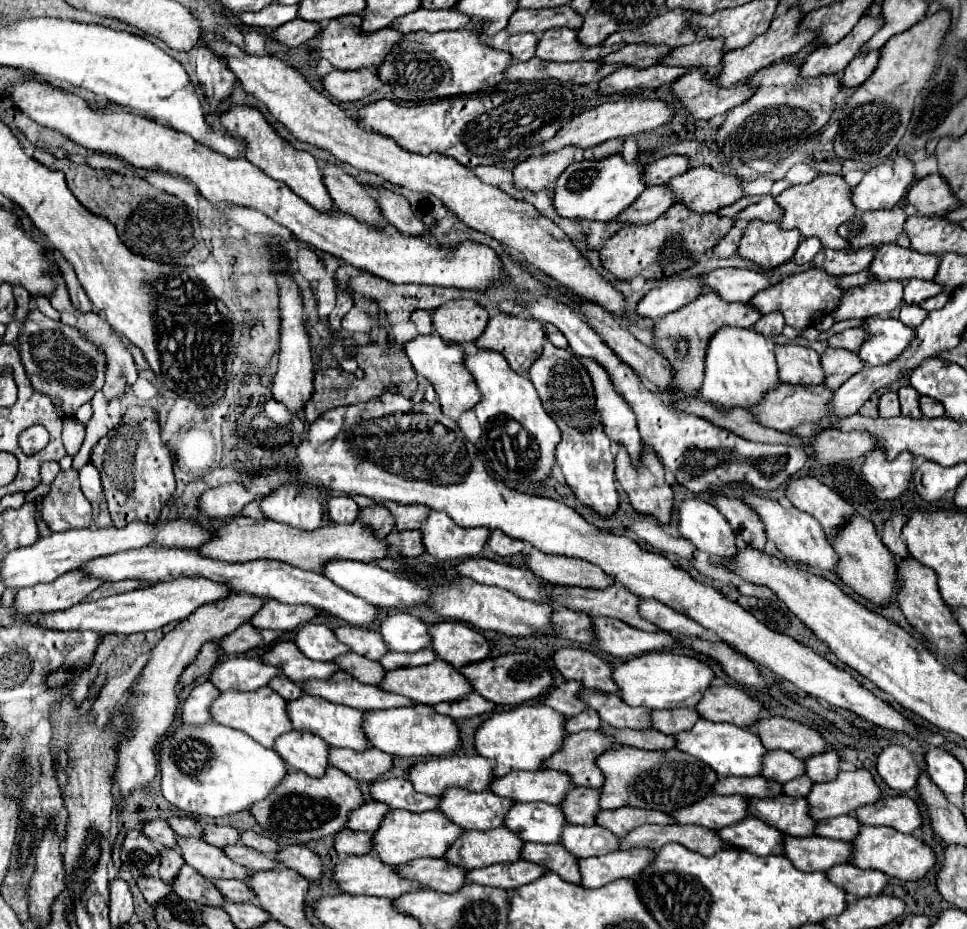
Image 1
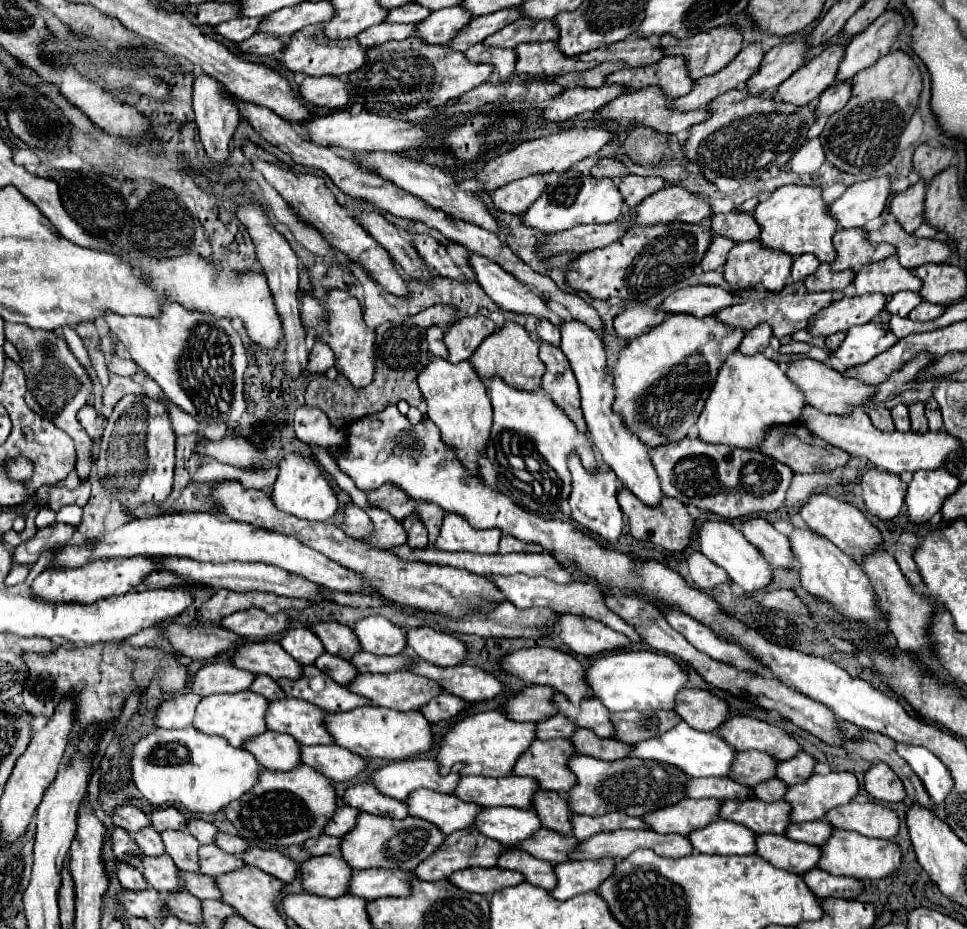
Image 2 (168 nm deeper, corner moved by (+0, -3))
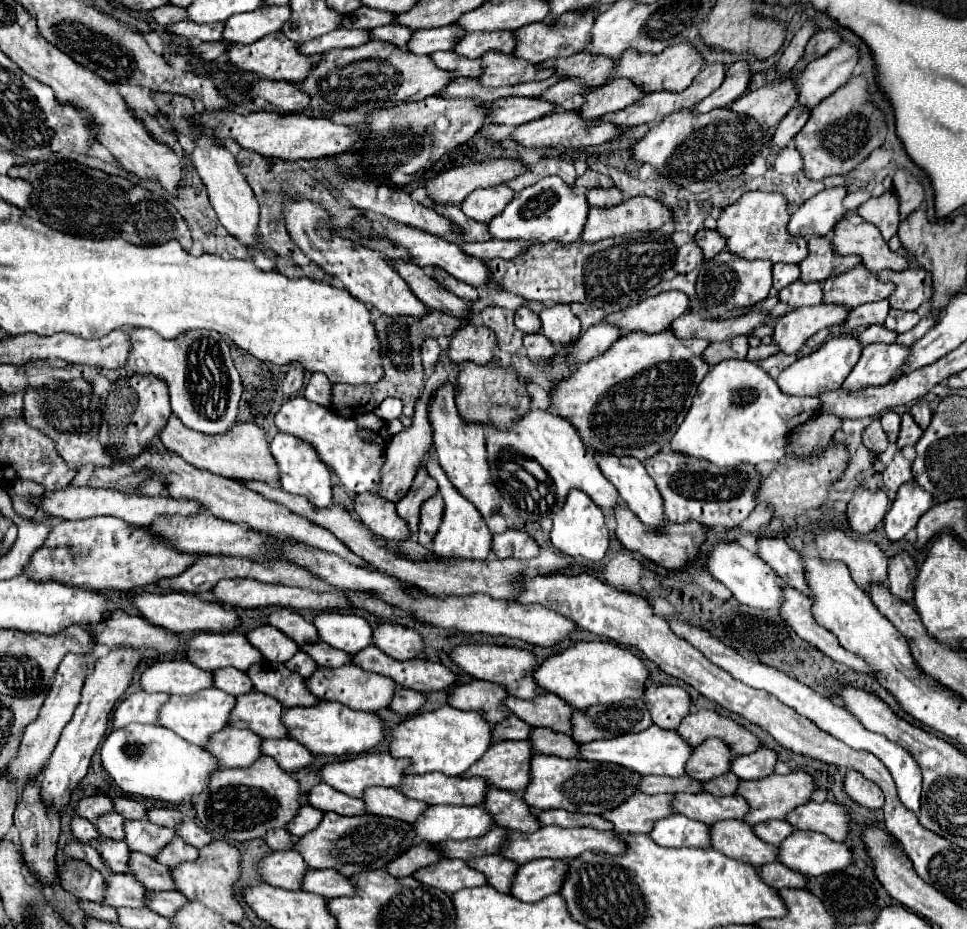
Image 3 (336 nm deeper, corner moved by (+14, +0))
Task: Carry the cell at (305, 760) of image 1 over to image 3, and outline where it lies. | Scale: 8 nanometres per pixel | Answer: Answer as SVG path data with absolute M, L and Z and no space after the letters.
M226 727L214 737L204 749L218 759L220 767L248 767L260 757L260 737L246 729Z

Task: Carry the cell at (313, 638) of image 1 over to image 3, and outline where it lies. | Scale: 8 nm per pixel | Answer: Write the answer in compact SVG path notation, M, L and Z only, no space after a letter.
M260 625L252 631L248 631L246 639L252 647L260 649L260 653L266 661L286 663L298 651L298 645L290 637L286 637L284 633L278 633L278 629L270 627L270 625Z

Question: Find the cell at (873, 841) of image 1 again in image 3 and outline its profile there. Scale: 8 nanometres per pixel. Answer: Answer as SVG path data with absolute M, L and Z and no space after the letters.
M794 831L778 845L778 861L804 877L818 877L846 867L852 851L844 843L830 841L822 833Z

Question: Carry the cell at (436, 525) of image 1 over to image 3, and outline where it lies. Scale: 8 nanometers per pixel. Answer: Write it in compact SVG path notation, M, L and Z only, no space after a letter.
M428 451L424 457L428 457L430 475L436 477L436 481L440 485L440 493L442 493L444 505L446 505L440 531L436 533L436 537L432 541L434 553L444 557L444 559L486 559L490 555L490 549L492 549L492 533L486 527L486 521L480 517L478 509L452 487L452 483L446 477L446 473L436 463L436 455L432 451Z

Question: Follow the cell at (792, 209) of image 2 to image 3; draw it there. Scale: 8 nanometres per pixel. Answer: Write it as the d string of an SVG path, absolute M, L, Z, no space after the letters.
M750 191L744 193L736 203L722 209L716 231L726 241L726 251L744 259L768 259L772 263L800 263L806 257L806 241L792 237L786 231L790 213L786 211L786 199L780 193Z

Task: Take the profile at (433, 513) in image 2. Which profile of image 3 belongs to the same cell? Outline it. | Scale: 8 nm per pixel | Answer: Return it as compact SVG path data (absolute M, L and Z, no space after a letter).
M430 497L422 505L422 515L420 515L420 531L418 531L418 543L422 547L428 547L430 541L434 539L434 533L438 531L438 525L442 521L442 497Z

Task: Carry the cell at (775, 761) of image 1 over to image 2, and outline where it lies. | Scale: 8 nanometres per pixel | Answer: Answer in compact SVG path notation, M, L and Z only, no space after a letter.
M738 752L734 758L734 766L730 772L730 778L744 786L756 786L764 780L776 778L778 760L772 760L766 752Z

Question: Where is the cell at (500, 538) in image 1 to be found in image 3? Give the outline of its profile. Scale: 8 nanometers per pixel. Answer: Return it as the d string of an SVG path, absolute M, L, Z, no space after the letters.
M506 529L504 533L498 533L494 535L494 541L492 541L492 551L498 559L508 559L508 557L514 557L514 559L534 559L538 557L538 543L524 531L520 529Z

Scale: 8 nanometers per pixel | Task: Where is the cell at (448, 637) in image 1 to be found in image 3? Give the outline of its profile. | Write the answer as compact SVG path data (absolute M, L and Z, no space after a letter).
M380 623L380 625L376 625L374 645L378 649L382 649L386 655L390 655L398 661L414 659L424 651L422 637L416 631L402 627L400 623Z

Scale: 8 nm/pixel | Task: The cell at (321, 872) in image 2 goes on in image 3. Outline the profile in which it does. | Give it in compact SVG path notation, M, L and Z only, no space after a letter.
M274 851L258 861L258 873L264 883L282 889L300 889L302 877L306 873L306 863L298 851Z

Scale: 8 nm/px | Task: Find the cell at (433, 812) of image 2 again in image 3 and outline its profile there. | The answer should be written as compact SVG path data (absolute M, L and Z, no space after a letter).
M386 787L366 789L362 801L366 805L366 813L392 817L406 823L414 823L418 815L422 815L422 811L426 809L426 803L412 801L406 795L398 793L396 789L386 789Z

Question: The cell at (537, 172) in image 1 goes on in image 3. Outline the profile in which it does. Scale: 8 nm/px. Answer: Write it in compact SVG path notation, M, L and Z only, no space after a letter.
M496 185L490 189L476 189L462 201L462 211L466 217L488 223L492 217L502 213L502 209L508 205L508 201L514 197L508 185Z

